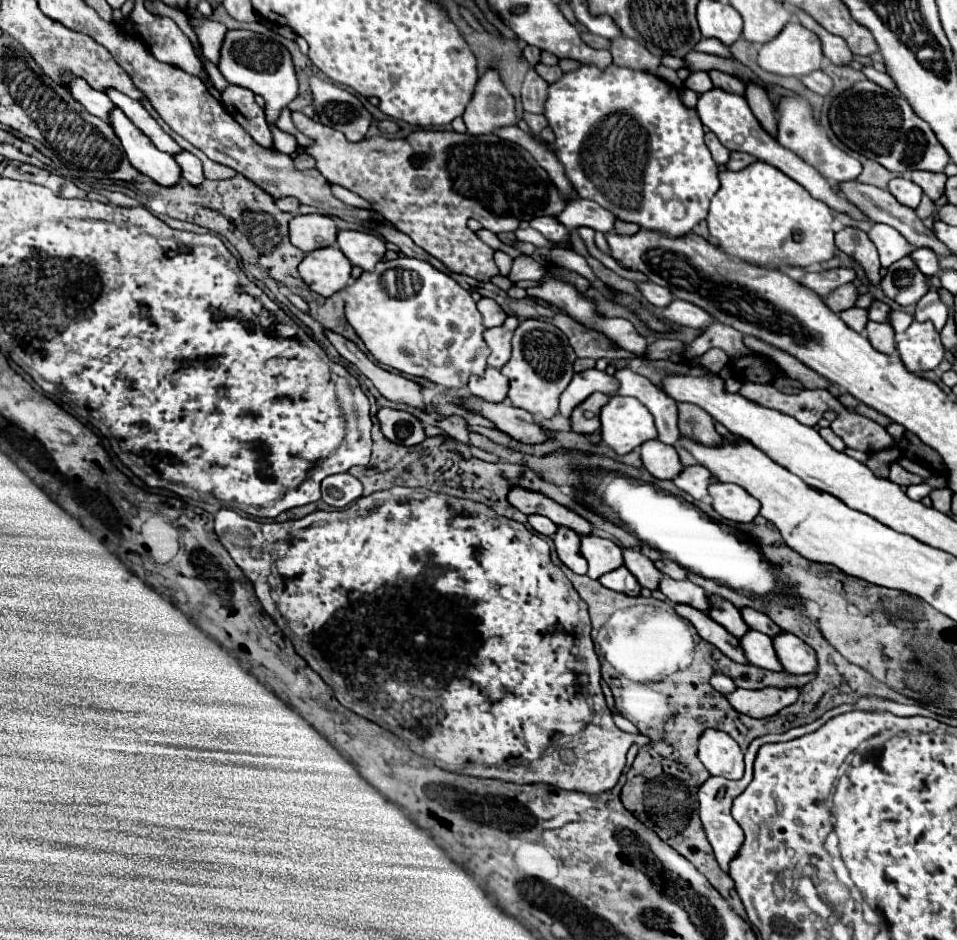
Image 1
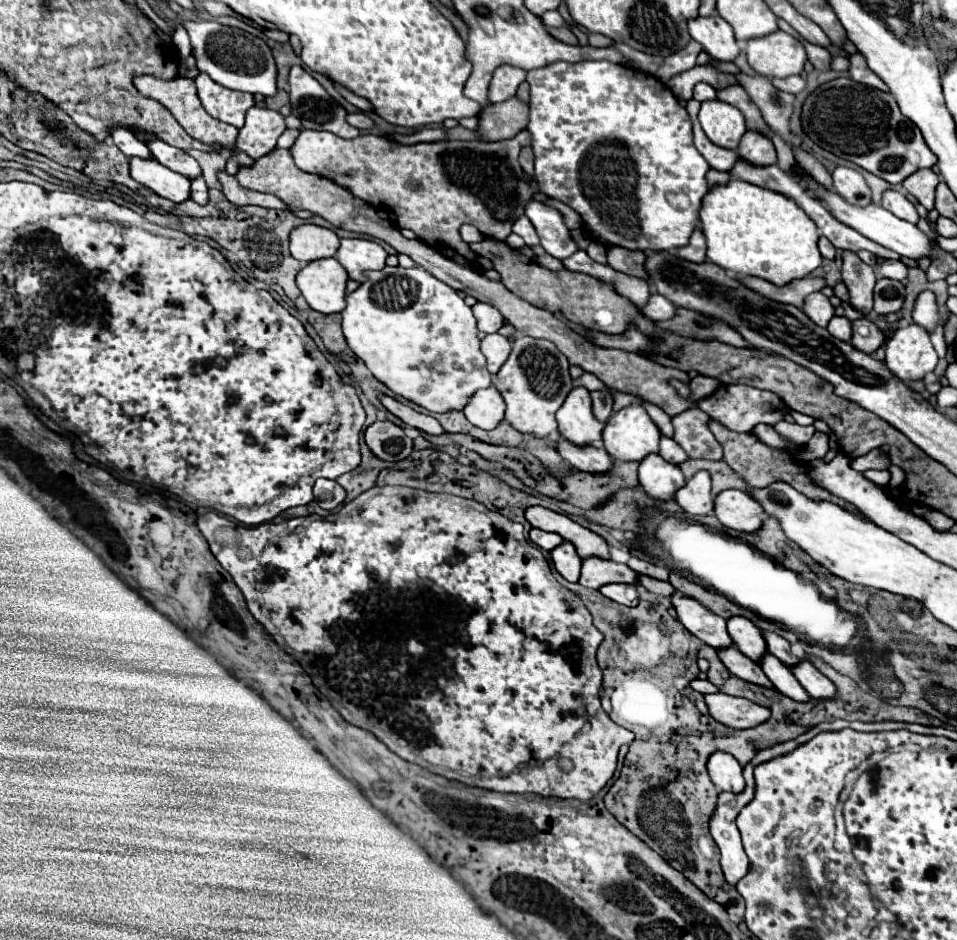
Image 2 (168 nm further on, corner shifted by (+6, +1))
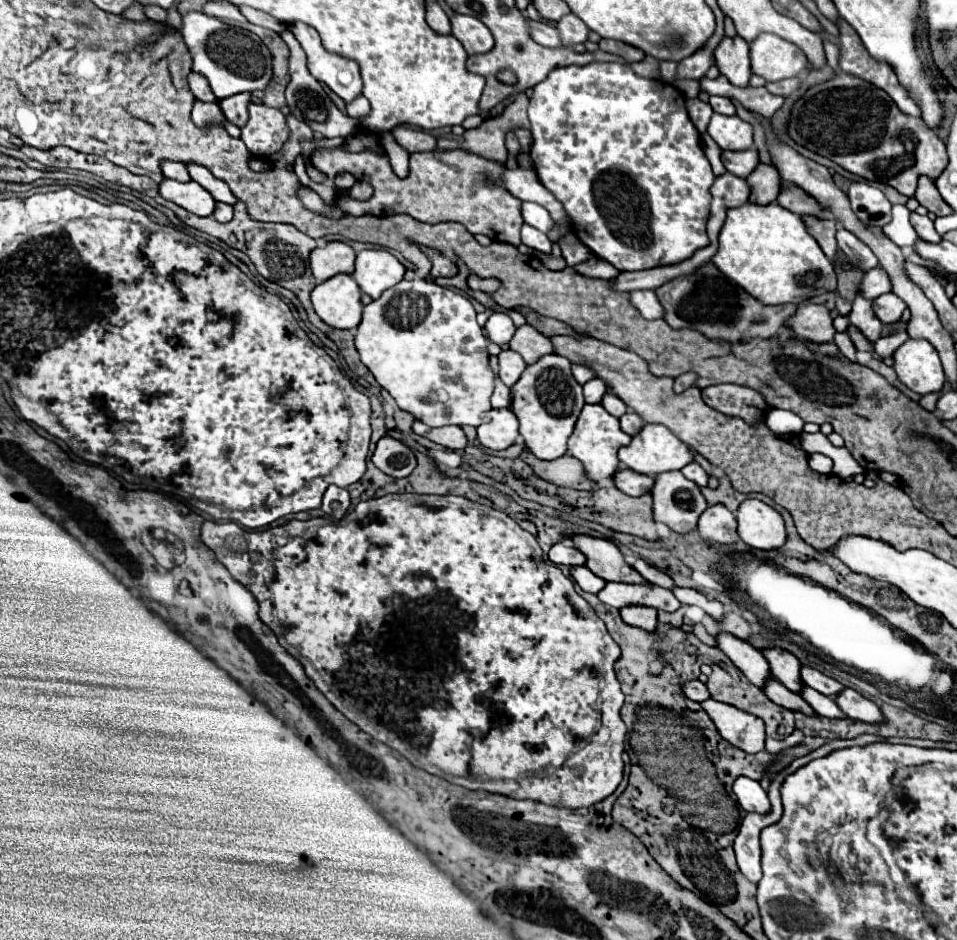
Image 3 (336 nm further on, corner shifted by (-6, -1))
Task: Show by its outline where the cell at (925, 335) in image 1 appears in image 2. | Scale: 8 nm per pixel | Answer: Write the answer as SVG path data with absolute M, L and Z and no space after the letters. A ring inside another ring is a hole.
M907 324L895 332L895 336L887 342L885 348L885 364L887 368L903 382L921 380L925 374L933 372L937 366L937 352L929 340L929 332L917 324Z

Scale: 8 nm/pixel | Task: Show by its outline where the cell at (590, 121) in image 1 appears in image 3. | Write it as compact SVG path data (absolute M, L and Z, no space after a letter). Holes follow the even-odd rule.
M609 62L609 64L587 64L587 66L563 66L555 68L543 82L539 82L529 96L529 120L531 120L531 162L533 168L541 180L541 184L563 204L567 210L567 216L571 218L571 226L579 242L583 242L597 258L613 264L619 272L627 270L649 270L657 266L669 266L679 264L691 254L695 254L699 248L705 248L709 244L707 238L707 220L709 220L709 204L711 194L709 188L715 182L713 170L709 160L705 158L701 144L699 144L699 132L689 120L689 114L685 110L683 96L671 86L661 80L649 80L637 76L627 64Z

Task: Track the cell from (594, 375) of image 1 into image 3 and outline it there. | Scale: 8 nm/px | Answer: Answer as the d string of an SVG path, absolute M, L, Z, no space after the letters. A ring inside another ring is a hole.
M585 404L575 424L575 430L569 438L567 450L573 458L577 458L583 464L585 474L591 482L601 482L601 480L613 480L613 476L619 472L621 464L617 458L617 450L619 446L627 446L627 442L631 442L631 436L627 436L619 428L619 420L615 416L611 416L601 404Z

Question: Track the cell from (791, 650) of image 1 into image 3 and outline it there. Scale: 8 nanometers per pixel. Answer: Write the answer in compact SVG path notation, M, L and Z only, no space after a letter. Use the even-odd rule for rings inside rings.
M845 688L835 698L835 702L839 704L839 708L851 720L859 720L859 722L867 722L867 724L881 724L881 722L885 722L885 716L883 716L881 708L873 700L861 696L859 692L855 692L851 688Z

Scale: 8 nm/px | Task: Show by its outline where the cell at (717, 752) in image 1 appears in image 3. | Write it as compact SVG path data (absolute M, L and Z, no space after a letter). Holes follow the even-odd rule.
M737 778L733 784L733 792L737 796L737 802L743 810L747 812L757 812L757 814L767 814L767 810L771 810L767 792L761 788L759 782L751 780L751 778Z

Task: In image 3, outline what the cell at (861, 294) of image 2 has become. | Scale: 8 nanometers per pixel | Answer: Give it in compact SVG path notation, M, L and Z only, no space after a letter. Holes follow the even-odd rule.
M855 298L853 302L853 310L851 310L851 316L849 316L849 322L859 328L863 332L863 336L867 336L867 340L871 344L875 344L879 340L879 332L883 328L883 324L875 318L873 314L873 308L871 308L871 300L865 300L865 298Z

